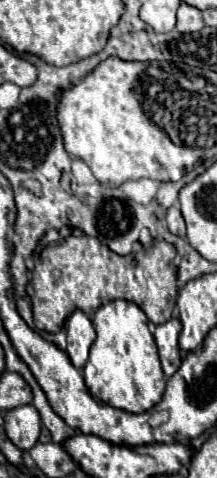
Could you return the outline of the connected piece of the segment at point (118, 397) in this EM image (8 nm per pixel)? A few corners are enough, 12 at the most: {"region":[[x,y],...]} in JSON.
{"region":[[111,300],[93,314],[83,368],[97,400],[151,410],[165,376],[145,312]]}

